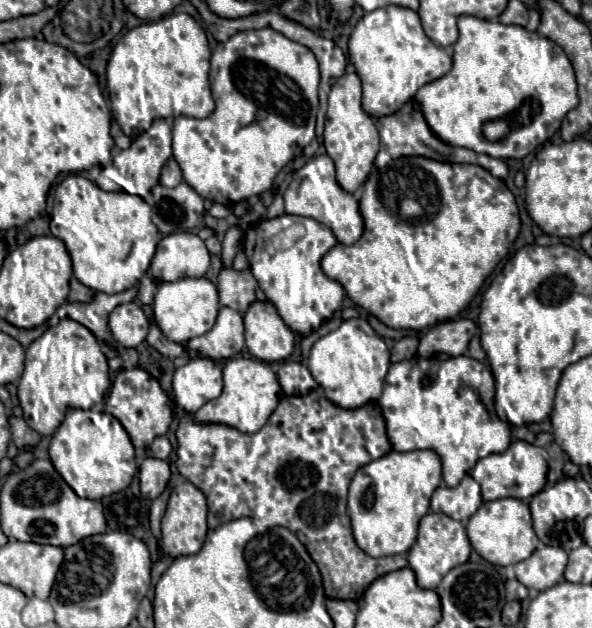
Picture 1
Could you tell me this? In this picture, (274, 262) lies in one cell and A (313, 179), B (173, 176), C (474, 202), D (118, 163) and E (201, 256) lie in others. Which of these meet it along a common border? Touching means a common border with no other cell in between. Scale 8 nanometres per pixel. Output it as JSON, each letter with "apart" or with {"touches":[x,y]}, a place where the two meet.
{"A":{"touches":[317,221]},"B":"apart","C":{"touches":[327,275]},"D":"apart","E":"apart"}

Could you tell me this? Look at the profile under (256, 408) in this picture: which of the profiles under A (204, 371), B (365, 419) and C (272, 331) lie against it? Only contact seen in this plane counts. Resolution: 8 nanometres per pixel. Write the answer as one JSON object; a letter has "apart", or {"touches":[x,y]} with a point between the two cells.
{"A":{"touches":[219,394]},"B":{"touches":[235,427]},"C":{"touches":[259,359]}}

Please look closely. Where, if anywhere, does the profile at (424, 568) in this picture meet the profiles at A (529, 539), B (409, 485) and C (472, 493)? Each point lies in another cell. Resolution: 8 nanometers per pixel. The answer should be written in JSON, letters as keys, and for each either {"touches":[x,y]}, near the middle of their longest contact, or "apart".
{"A":{"touches":[467,537]},"B":{"touches":[416,532]},"C":{"touches":[447,515]}}

